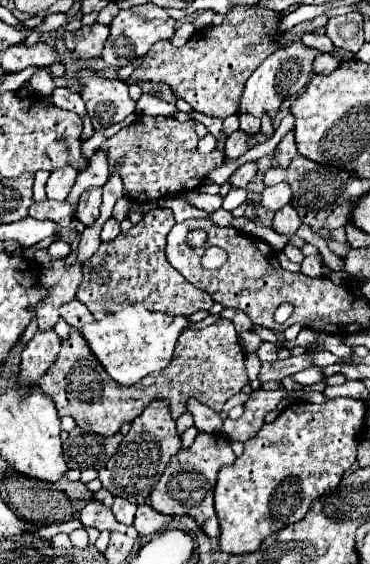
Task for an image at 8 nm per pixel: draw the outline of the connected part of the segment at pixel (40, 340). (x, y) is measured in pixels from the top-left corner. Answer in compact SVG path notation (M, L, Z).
M38 329L36 335L22 349L22 363L20 363L22 385L34 385L46 373L46 369L56 361L58 349L60 349L60 339L56 331Z

